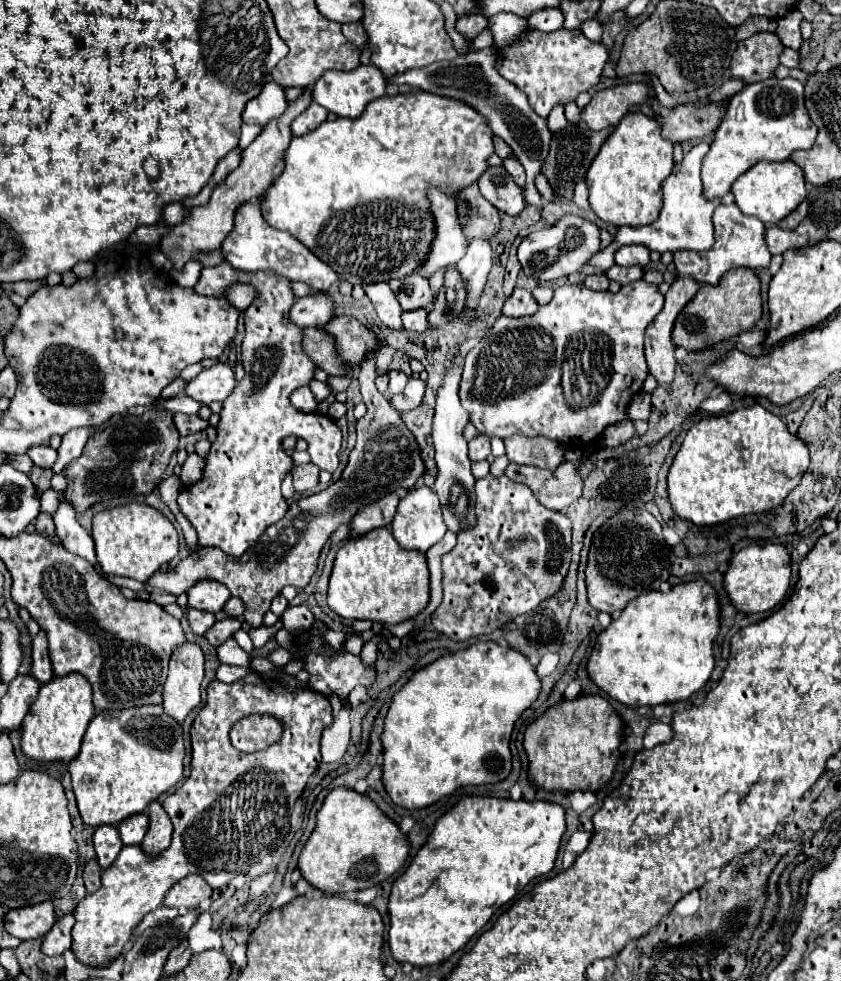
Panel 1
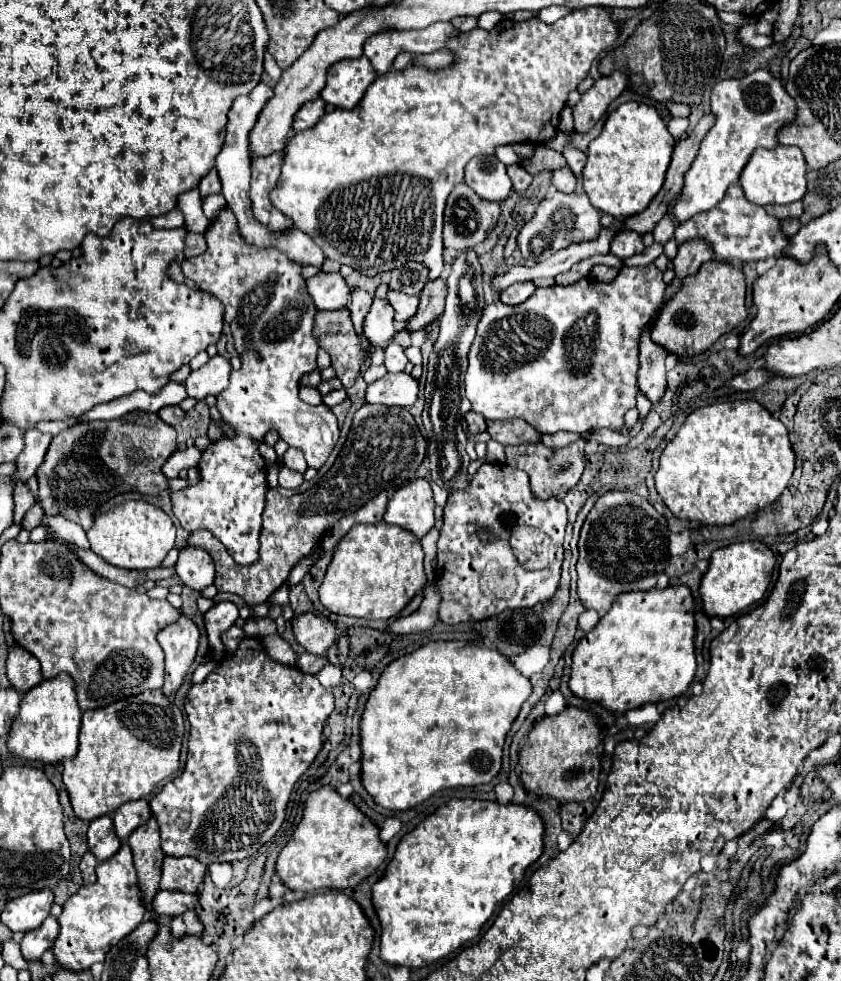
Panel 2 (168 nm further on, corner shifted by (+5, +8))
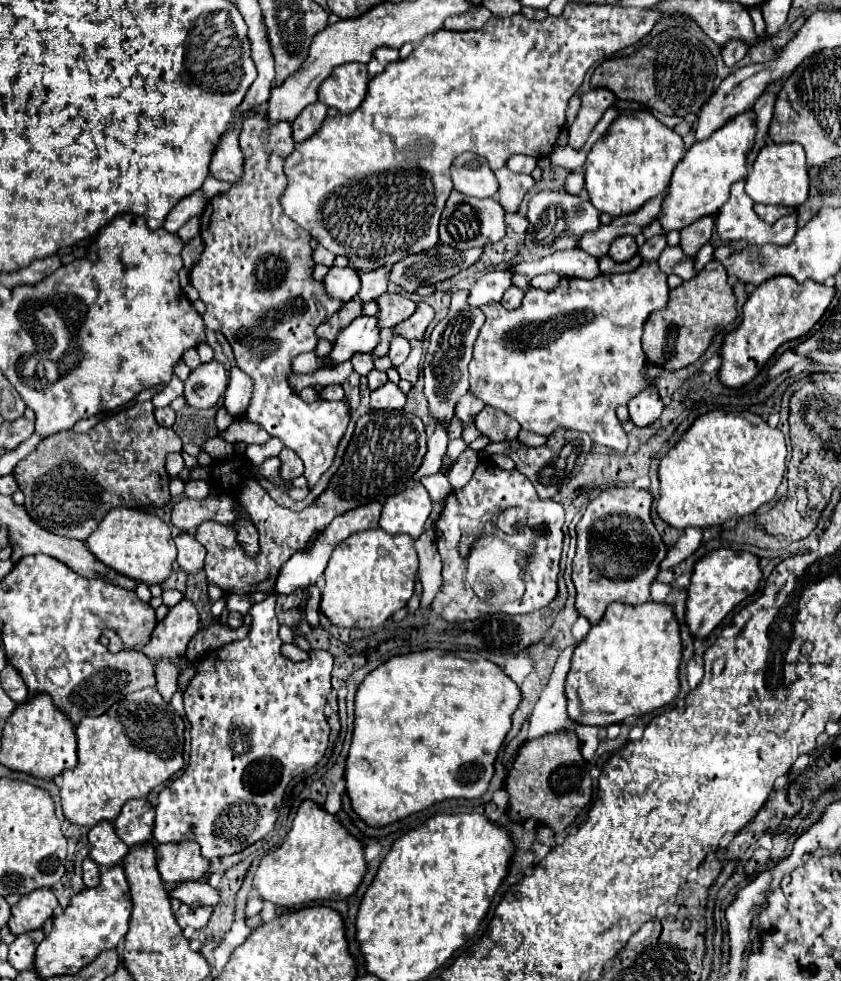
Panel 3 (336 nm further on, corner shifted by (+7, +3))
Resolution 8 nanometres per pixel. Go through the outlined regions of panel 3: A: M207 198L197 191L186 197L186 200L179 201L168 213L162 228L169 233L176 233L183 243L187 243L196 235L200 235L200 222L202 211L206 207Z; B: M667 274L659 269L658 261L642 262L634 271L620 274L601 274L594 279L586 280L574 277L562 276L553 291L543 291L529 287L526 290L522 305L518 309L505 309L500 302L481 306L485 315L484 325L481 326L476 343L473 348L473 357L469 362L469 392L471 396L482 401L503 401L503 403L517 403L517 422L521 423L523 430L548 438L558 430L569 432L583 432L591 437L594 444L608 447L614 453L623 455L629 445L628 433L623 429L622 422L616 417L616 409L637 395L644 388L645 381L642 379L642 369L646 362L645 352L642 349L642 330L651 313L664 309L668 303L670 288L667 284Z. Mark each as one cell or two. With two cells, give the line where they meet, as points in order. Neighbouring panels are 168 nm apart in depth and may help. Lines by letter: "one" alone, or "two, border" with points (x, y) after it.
A: two, border (201, 212), (191, 216), (176, 231), (176, 234)
B: one

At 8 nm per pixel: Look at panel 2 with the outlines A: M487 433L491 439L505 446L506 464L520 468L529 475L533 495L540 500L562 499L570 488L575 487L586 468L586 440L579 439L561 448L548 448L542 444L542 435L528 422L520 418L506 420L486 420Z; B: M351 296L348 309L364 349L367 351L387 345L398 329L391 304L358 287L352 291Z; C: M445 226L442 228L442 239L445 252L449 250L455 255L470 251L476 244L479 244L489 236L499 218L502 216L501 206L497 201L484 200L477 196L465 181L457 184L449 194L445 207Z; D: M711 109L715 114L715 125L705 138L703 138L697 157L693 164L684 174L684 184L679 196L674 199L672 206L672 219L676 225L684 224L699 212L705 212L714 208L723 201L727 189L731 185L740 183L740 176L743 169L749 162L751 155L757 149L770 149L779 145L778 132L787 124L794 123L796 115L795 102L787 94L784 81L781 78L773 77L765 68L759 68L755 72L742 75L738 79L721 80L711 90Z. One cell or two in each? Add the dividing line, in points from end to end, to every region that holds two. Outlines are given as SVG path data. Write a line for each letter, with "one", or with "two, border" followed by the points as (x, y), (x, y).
A: two, border (541, 443), (524, 442), (505, 447)
B: two, border (374, 297), (361, 325), (362, 334), (369, 344), (369, 349)
C: one
D: one

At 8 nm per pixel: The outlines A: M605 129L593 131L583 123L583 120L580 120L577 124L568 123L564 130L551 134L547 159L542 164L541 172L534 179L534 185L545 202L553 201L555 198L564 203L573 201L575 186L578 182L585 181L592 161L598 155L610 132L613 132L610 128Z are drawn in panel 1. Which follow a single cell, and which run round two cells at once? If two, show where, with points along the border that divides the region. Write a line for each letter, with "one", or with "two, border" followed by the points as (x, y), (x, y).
A: two, border (541, 170), (549, 184), (556, 197)

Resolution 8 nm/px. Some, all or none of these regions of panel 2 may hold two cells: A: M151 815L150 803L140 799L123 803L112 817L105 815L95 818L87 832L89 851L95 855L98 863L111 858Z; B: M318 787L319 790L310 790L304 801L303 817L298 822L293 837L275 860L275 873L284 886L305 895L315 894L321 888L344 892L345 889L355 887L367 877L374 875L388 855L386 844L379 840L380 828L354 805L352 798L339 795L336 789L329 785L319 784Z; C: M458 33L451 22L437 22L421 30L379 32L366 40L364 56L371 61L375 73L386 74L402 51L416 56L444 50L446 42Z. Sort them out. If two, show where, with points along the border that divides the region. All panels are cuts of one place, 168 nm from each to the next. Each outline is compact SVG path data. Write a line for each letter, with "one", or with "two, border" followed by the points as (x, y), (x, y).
A: two, border (112, 817), (115, 834), (122, 842)
B: one
C: one

